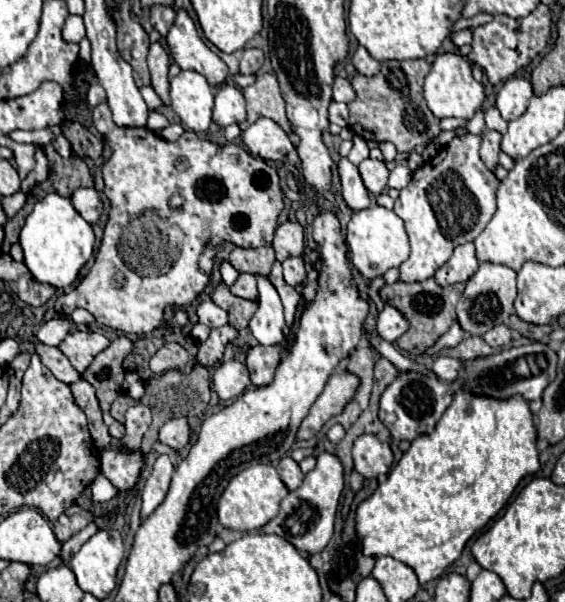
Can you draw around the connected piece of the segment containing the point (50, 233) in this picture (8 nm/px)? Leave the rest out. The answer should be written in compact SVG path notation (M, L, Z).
M52 193L38 201L32 213L26 217L26 223L20 231L20 245L24 251L24 263L30 269L32 277L38 283L64 289L78 279L80 269L92 257L94 231L92 225L86 223L72 207L70 199Z

